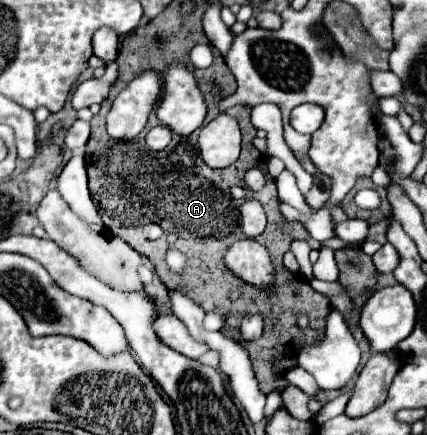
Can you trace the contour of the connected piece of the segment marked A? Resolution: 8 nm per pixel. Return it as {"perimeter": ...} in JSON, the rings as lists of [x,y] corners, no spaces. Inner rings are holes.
{"perimeter":[[[109,96],[107,100],[103,100],[101,104],[101,112],[97,116],[91,118],[91,138],[87,142],[87,174],[89,174],[89,192],[91,192],[91,200],[95,202],[97,206],[97,212],[105,224],[105,228],[125,240],[135,252],[139,254],[145,254],[147,252],[157,252],[159,246],[149,242],[149,240],[143,240],[143,226],[149,224],[149,222],[155,222],[163,228],[163,232],[175,232],[175,234],[181,234],[179,238],[179,244],[177,244],[177,250],[185,254],[187,262],[185,262],[185,270],[183,274],[179,274],[177,278],[171,278],[169,270],[167,270],[167,286],[171,288],[177,288],[179,292],[183,292],[185,296],[189,296],[193,302],[197,302],[199,306],[203,306],[205,312],[209,310],[215,310],[219,314],[223,314],[227,318],[225,326],[223,326],[223,334],[229,336],[229,338],[235,338],[235,340],[243,340],[241,332],[239,332],[239,326],[241,326],[241,320],[247,316],[247,314],[255,314],[255,312],[263,312],[267,314],[267,326],[263,330],[263,336],[253,340],[253,342],[245,342],[245,348],[249,350],[249,356],[251,356],[251,362],[253,362],[253,370],[257,374],[257,380],[261,384],[261,390],[265,394],[269,394],[271,390],[283,390],[287,386],[287,380],[275,372],[271,360],[275,358],[291,358],[291,356],[297,356],[297,350],[309,340],[309,342],[317,342],[323,338],[323,330],[325,330],[325,316],[329,314],[329,300],[315,292],[307,278],[299,276],[299,274],[293,274],[289,272],[285,266],[283,266],[283,254],[289,250],[291,242],[295,238],[301,238],[299,234],[303,234],[301,226],[291,226],[291,222],[283,220],[283,214],[279,210],[279,198],[277,198],[277,186],[275,186],[275,180],[267,174],[267,184],[265,188],[261,190],[261,204],[267,212],[267,228],[265,228],[265,238],[267,242],[263,242],[263,246],[269,250],[269,256],[271,256],[271,262],[275,266],[275,286],[269,286],[269,288],[255,288],[247,282],[243,282],[239,276],[231,274],[231,270],[227,270],[225,262],[223,262],[223,252],[227,252],[227,248],[237,242],[241,238],[239,234],[239,200],[233,200],[229,196],[229,184],[231,184],[231,170],[235,170],[233,174],[243,175],[246,170],[251,166],[259,166],[259,168],[265,168],[265,156],[255,150],[252,140],[255,138],[255,127],[251,124],[251,108],[248,106],[237,105],[229,108],[226,113],[233,116],[238,121],[241,133],[242,133],[242,150],[240,157],[234,163],[234,168],[225,168],[225,170],[213,170],[209,168],[201,158],[199,158],[199,150],[197,150],[197,132],[193,132],[191,136],[177,136],[173,134],[173,140],[171,144],[161,150],[161,152],[151,152],[147,150],[145,146],[145,140],[143,136],[139,136],[137,140],[131,140],[131,142],[115,142],[107,130],[105,130],[105,116],[111,108],[111,102],[113,102],[115,96]],[[297,312],[303,312],[309,316],[309,328],[307,330],[301,330],[297,324],[295,324],[295,314]]]}

